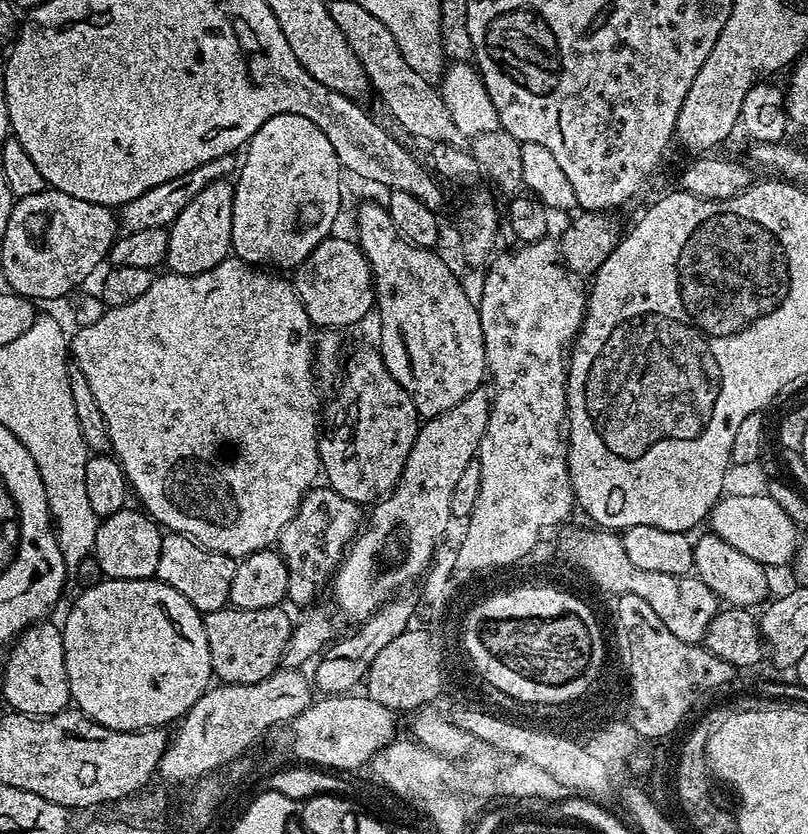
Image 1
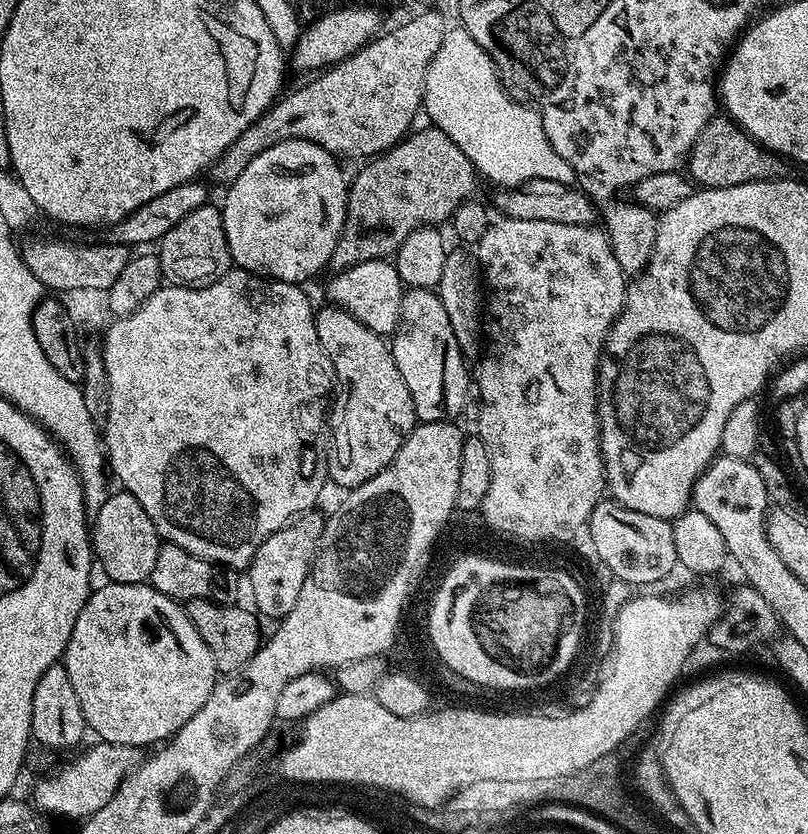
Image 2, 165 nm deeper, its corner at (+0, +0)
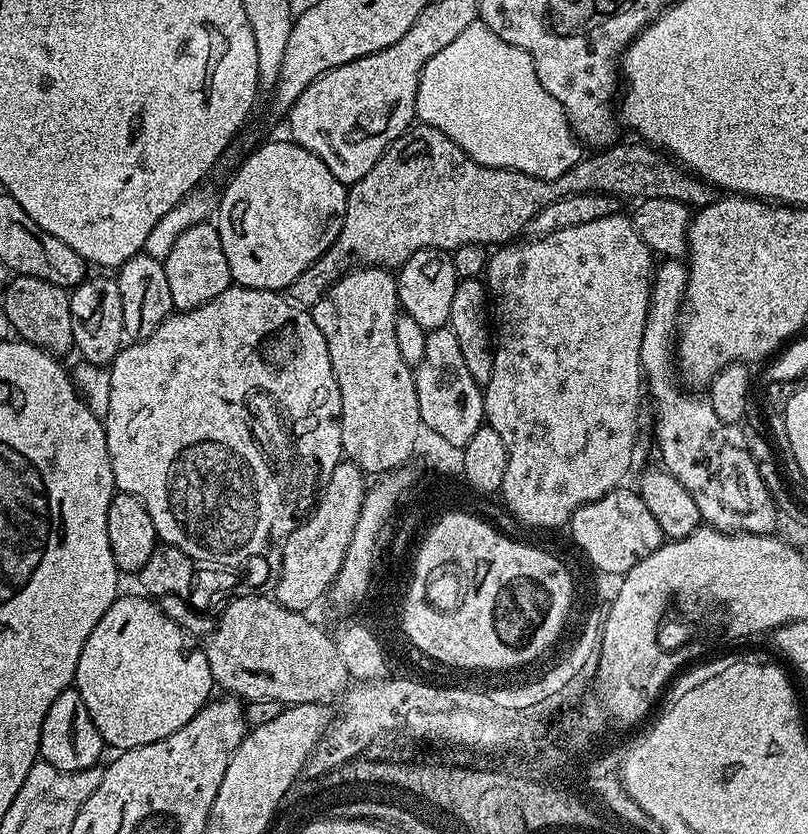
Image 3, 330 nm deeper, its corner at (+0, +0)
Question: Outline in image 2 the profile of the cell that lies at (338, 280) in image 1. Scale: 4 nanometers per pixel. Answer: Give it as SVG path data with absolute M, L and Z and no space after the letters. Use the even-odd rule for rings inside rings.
M387 259L362 262L358 266L350 266L335 273L331 278L333 280L328 284L328 296L335 307L346 310L351 316L358 318L358 322L362 322L382 337L388 338L395 333L400 324L402 298L406 291L395 263Z

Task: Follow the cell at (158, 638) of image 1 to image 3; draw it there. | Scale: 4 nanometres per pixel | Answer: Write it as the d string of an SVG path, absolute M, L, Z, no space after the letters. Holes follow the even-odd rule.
M144 594L124 595L117 595L110 610L98 618L98 626L90 630L90 638L82 646L82 658L78 658L74 681L76 691L82 694L82 702L86 702L86 710L90 710L94 726L98 726L98 734L102 734L109 749L115 750L146 746L174 734L174 730L182 730L209 703L214 689L208 653L201 641L182 630L178 622L170 622L155 599Z

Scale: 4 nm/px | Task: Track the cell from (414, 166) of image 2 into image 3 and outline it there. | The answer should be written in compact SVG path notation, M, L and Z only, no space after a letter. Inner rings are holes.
M413 123L403 134L374 162L372 169L348 188L346 214L342 222L342 230L336 241L325 250L286 290L289 300L300 308L311 309L318 303L321 296L341 280L354 266L371 266L374 268L399 269L418 250L437 248L449 254L467 244L483 246L503 246L515 241L527 229L528 223L550 202L558 202L558 198L570 194L590 194L604 192L608 196L623 198L625 201L649 200L650 198L674 198L674 202L682 202L699 210L717 199L717 189L692 175L687 168L669 158L661 149L650 144L635 142L623 144L617 142L603 150L593 151L592 156L585 155L573 168L566 170L553 180L534 178L530 174L522 174L509 168L491 168L479 164L458 147L442 130L429 124Z

